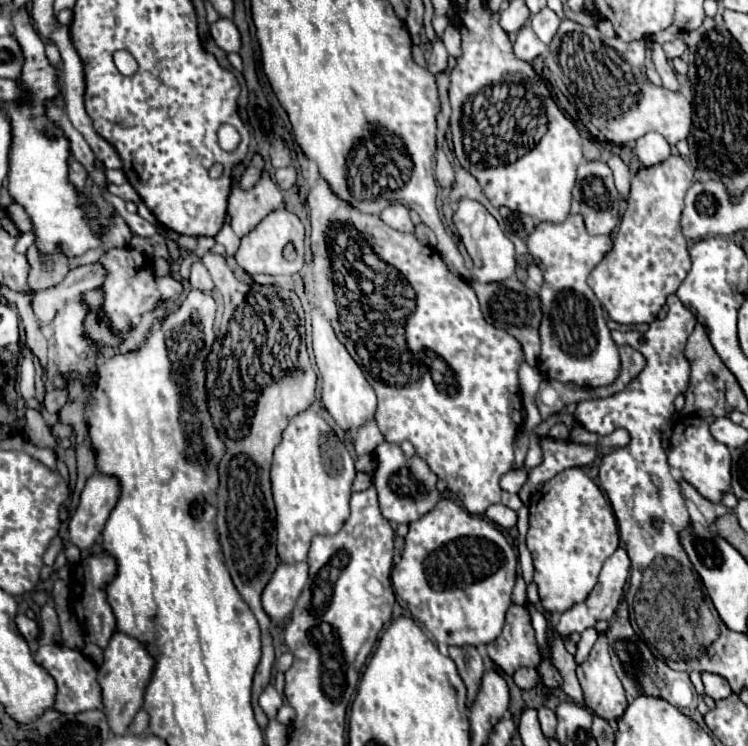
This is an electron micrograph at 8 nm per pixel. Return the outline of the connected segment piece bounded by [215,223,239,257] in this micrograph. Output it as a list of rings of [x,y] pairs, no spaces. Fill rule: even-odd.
[[[225,223],[223,225],[223,229],[215,235],[215,241],[217,243],[221,243],[221,245],[225,245],[225,249],[227,249],[227,255],[231,257],[235,251],[237,251],[237,247],[239,247],[239,237],[231,231],[231,227]]]

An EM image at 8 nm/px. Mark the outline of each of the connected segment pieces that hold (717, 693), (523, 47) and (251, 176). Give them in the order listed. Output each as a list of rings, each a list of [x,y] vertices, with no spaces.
[[[701,673],[701,679],[703,679],[703,685],[705,685],[705,693],[719,701],[719,699],[725,699],[731,695],[731,687],[727,683],[727,679],[723,679],[721,675],[715,675],[715,673]]]
[[[525,25],[515,39],[515,55],[523,61],[533,61],[537,55],[541,55],[541,51],[545,51],[547,45],[533,33],[533,29],[529,25]]]
[[[255,155],[255,157],[251,159],[249,167],[245,169],[245,173],[241,175],[241,179],[239,179],[239,187],[241,187],[241,189],[251,189],[251,187],[259,181],[259,177],[261,177],[261,169],[263,169],[263,159],[261,159],[259,155]]]

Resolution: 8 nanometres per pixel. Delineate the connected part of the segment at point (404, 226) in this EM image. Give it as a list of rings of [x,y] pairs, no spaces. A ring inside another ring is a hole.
[[[401,203],[389,205],[389,207],[381,213],[381,219],[383,219],[383,223],[387,223],[389,227],[393,227],[393,229],[397,229],[397,231],[403,231],[403,233],[413,233],[413,231],[415,231],[415,225],[413,225],[411,219],[409,219],[409,209],[403,207]]]

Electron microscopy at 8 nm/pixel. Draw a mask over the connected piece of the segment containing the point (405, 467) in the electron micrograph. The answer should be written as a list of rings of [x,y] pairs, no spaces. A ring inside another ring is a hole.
[[[381,443],[375,449],[375,459],[379,461],[379,467],[373,473],[373,483],[379,493],[379,507],[385,519],[395,521],[395,523],[413,523],[425,513],[429,513],[441,499],[435,483],[437,475],[431,473],[427,463],[419,459],[417,455],[407,459],[401,451],[399,445],[393,443]]]

